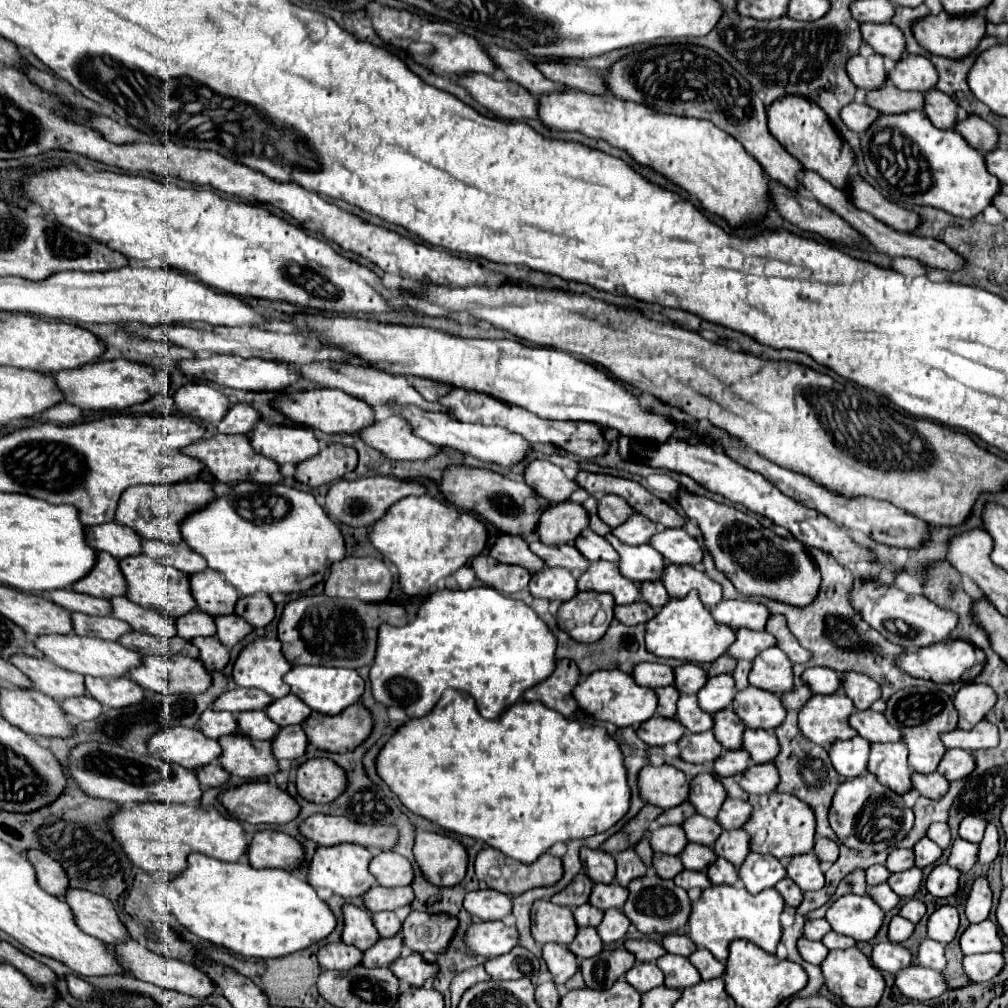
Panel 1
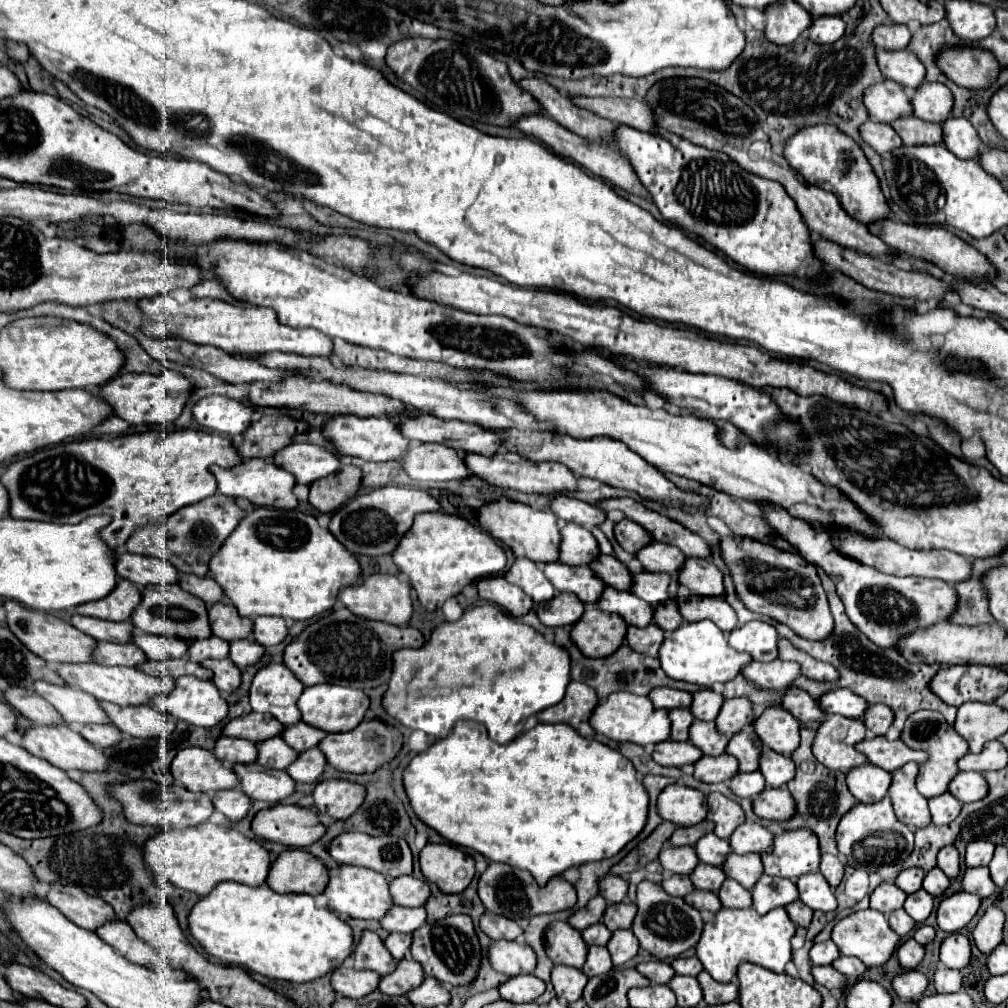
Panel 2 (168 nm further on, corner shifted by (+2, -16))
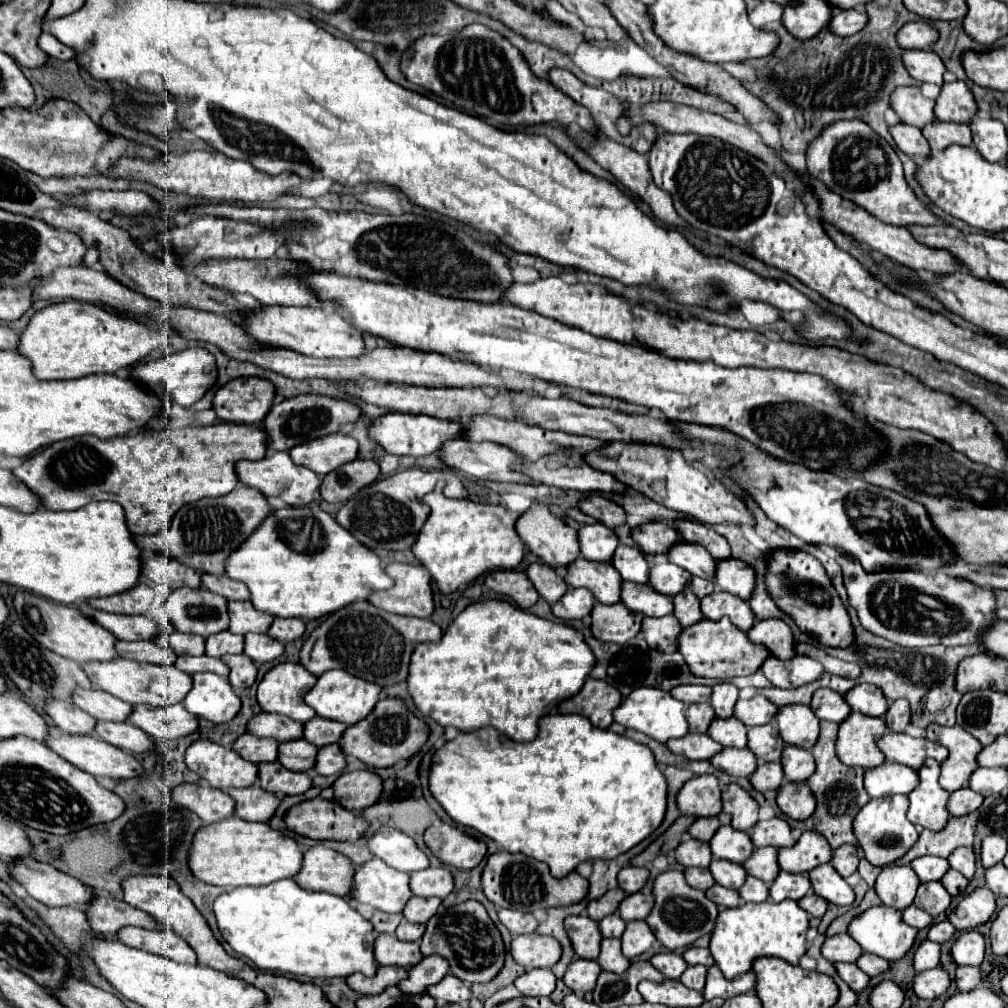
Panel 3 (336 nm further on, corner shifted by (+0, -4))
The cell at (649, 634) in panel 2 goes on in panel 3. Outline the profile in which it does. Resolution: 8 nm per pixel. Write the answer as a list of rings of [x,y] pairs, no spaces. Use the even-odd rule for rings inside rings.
[[[675,616],[643,618],[641,632],[653,650],[659,650],[663,654],[673,654],[677,650],[677,636],[681,632],[681,626]]]

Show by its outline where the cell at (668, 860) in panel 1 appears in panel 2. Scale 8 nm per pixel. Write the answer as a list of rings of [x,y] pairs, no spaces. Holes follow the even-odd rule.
[[[673,874],[673,876],[667,876],[661,884],[663,884],[665,892],[669,892],[673,896],[681,896],[681,898],[691,894],[695,890],[695,886],[693,886],[689,876],[677,876],[677,874]]]

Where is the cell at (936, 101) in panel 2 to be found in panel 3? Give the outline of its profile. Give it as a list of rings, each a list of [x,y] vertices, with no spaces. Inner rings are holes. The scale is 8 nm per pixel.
[[[963,80],[945,82],[941,86],[941,92],[935,100],[935,116],[939,120],[969,124],[975,112],[977,112],[977,106],[975,106],[973,94]]]

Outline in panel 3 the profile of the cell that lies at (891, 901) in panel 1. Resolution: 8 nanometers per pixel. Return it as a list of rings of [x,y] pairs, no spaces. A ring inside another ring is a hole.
[[[911,904],[911,906],[907,906],[903,910],[903,920],[905,920],[905,924],[909,924],[909,926],[913,926],[917,930],[927,928],[927,926],[933,924],[933,916],[929,916],[927,912],[919,910],[915,904]]]

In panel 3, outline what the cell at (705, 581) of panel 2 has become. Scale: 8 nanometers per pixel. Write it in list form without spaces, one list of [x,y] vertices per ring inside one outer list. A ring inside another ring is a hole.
[[[727,558],[723,562],[717,562],[713,582],[717,590],[723,590],[747,600],[755,586],[755,574],[749,564],[735,558]]]

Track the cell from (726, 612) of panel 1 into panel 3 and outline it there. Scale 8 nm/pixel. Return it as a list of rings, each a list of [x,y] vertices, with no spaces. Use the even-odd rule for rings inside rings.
[[[779,618],[757,620],[751,626],[751,630],[747,632],[747,638],[755,644],[763,644],[773,656],[777,656],[781,660],[787,660],[787,658],[795,656],[791,628]]]

